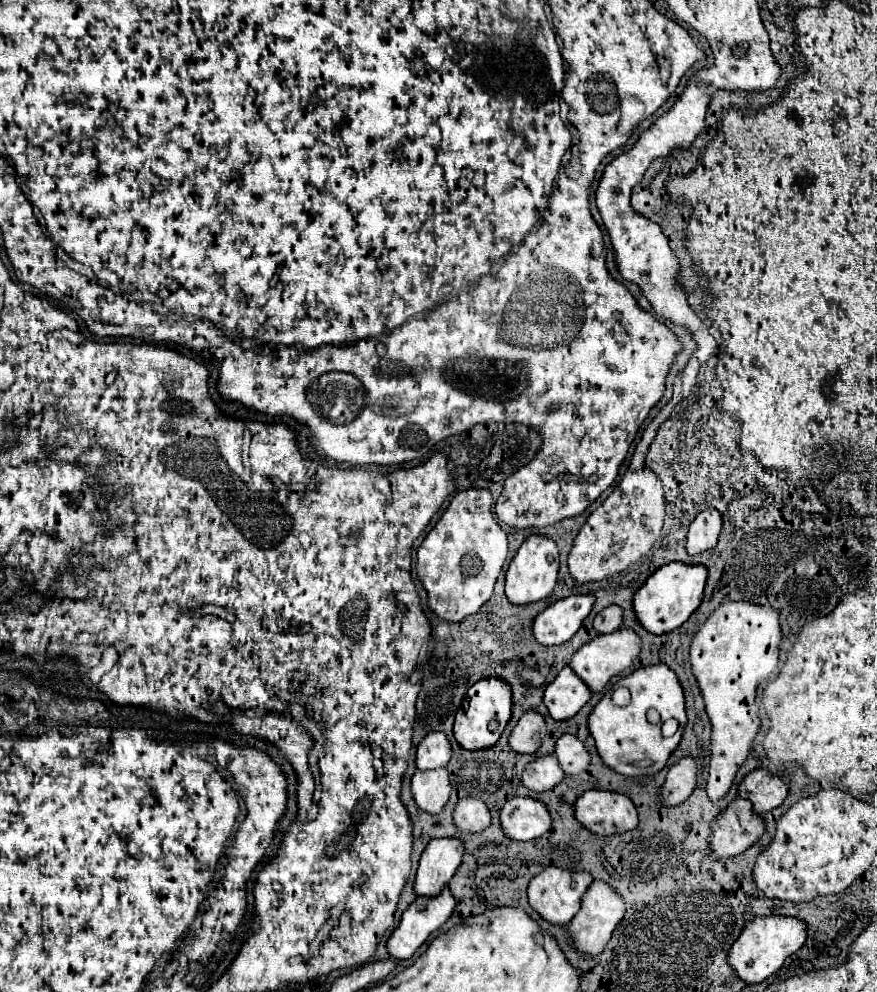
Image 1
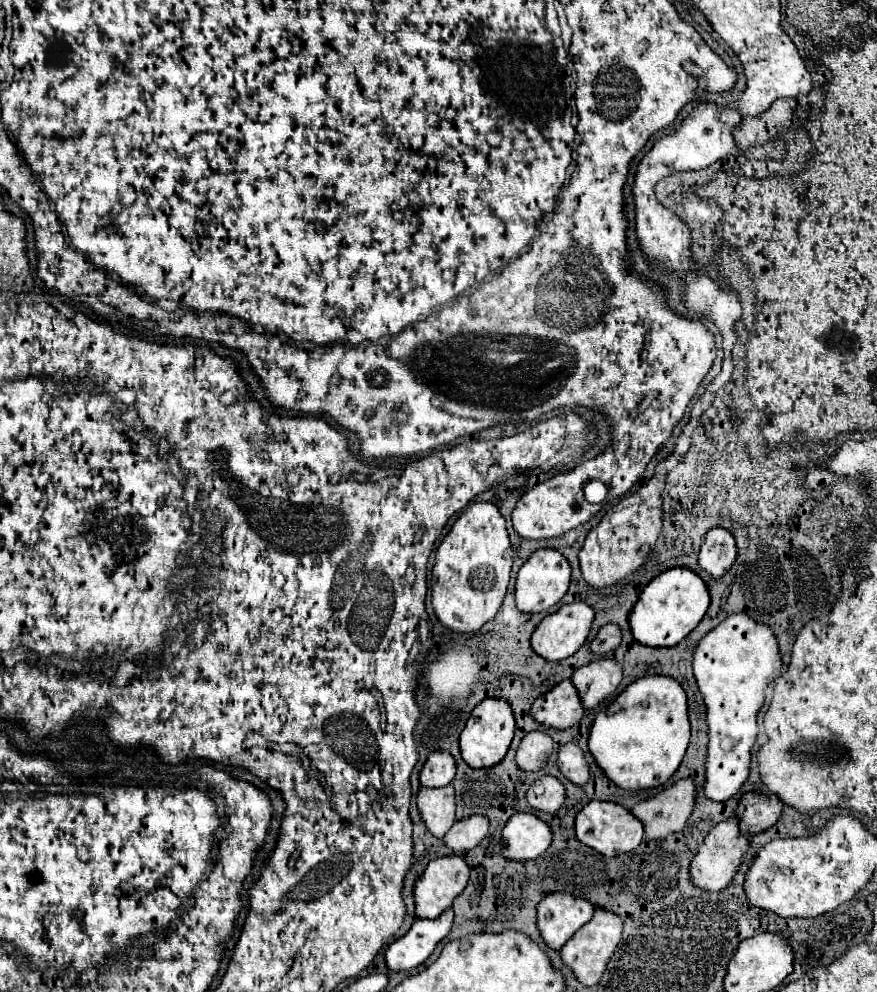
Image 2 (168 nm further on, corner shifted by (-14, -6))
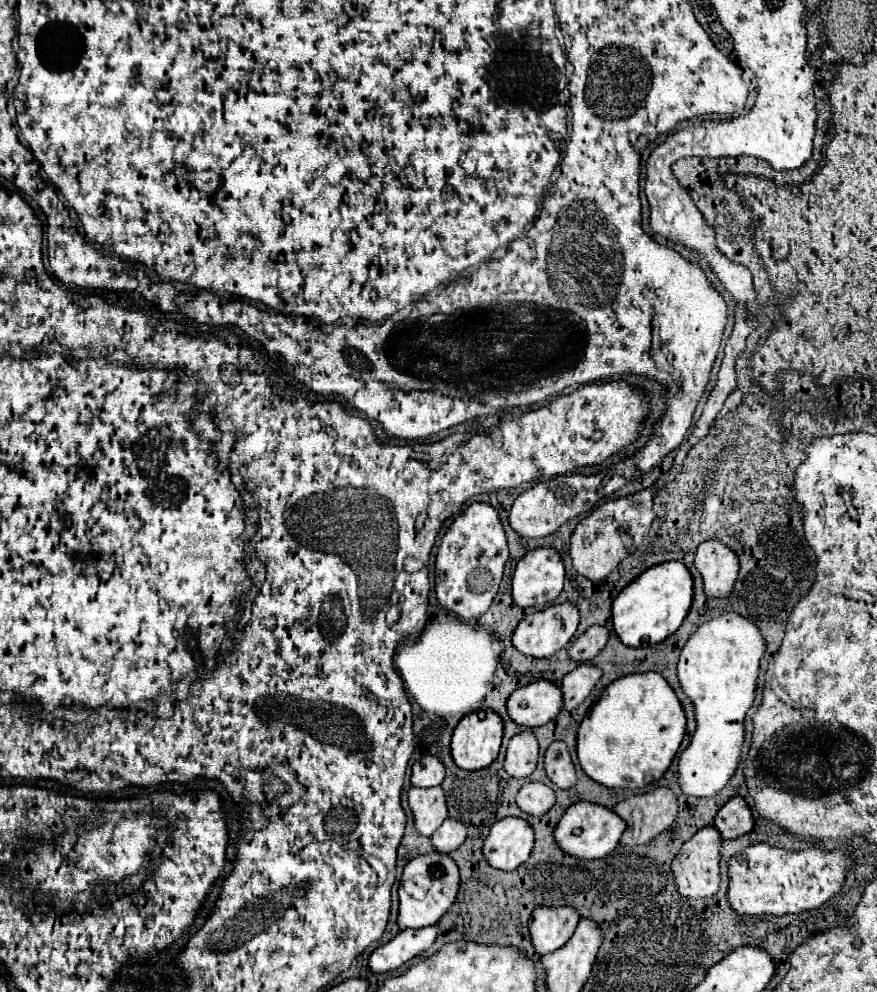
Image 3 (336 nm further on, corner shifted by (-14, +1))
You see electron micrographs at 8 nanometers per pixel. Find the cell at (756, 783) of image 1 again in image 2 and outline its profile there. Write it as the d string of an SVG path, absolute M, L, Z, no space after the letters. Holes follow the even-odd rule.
M762 793L742 795L736 807L736 817L740 821L740 833L756 835L756 833L770 829L778 821L782 807L784 805L780 801L768 801L768 797Z

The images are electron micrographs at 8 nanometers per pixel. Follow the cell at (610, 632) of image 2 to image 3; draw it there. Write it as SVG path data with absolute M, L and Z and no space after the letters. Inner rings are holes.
M590 626L580 638L570 644L570 658L576 662L588 662L598 652L604 650L608 642L608 628L606 626Z

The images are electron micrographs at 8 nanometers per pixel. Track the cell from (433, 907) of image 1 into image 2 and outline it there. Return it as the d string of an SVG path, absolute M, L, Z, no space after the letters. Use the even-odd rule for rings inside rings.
M444 911L438 919L416 919L410 931L396 939L384 953L390 971L408 971L422 965L434 947L450 933L454 921L454 911Z

